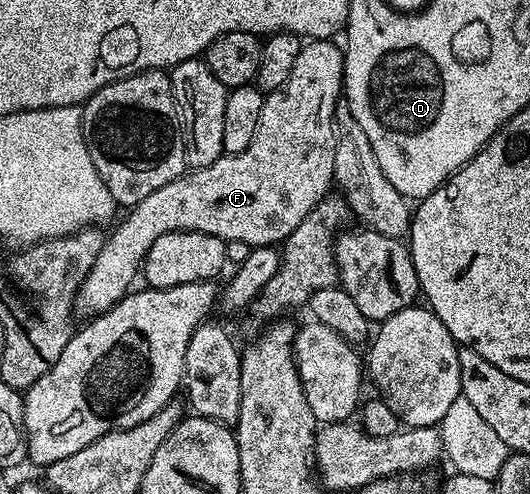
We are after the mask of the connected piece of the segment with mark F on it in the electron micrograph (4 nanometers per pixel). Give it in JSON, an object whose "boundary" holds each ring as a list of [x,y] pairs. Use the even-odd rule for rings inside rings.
{"boundary":[[[308,39],[300,47],[297,63],[289,78],[277,90],[266,93],[261,106],[261,118],[257,118],[257,130],[253,142],[244,152],[224,154],[204,168],[188,170],[173,182],[153,190],[149,198],[141,198],[130,209],[131,212],[104,239],[101,254],[81,282],[79,293],[75,295],[75,312],[83,318],[91,318],[100,312],[107,312],[128,292],[131,284],[140,275],[143,260],[149,246],[161,238],[161,234],[170,232],[204,232],[213,234],[218,240],[236,239],[247,242],[256,248],[282,245],[301,222],[332,191],[335,175],[333,158],[335,157],[335,105],[340,103],[343,90],[343,48],[335,45],[334,39]]]}

